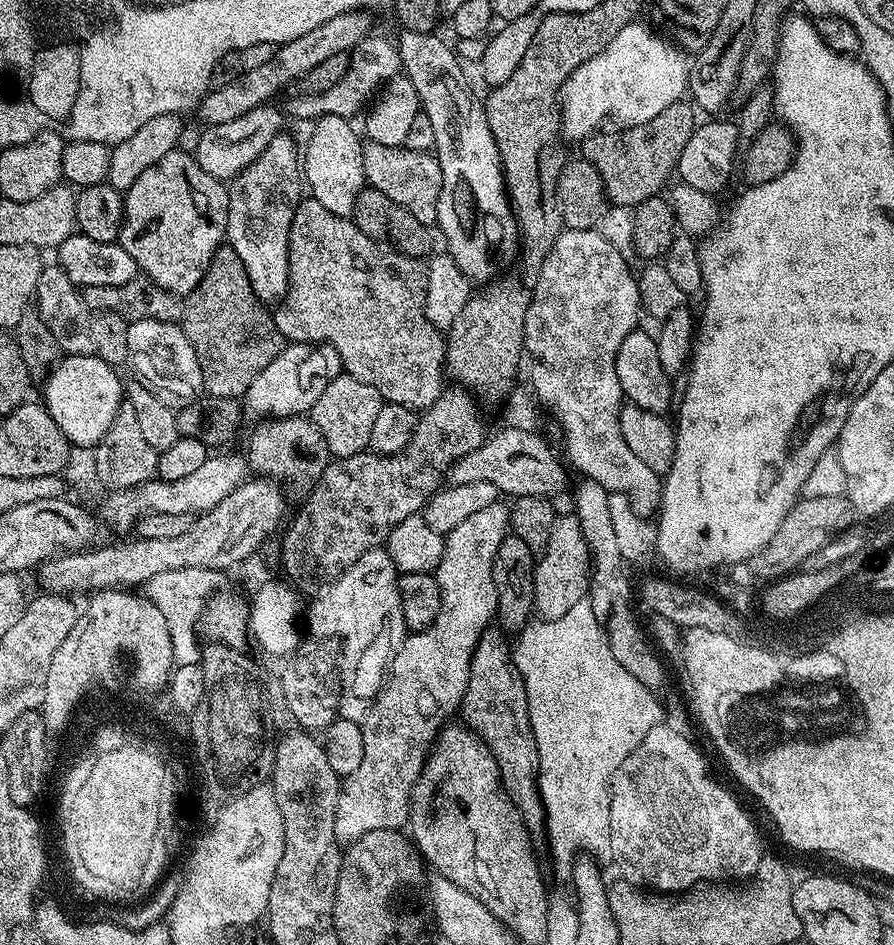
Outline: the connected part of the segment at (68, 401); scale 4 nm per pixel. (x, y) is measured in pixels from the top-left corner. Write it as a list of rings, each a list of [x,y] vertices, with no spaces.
[[[65,355],[48,373],[44,384],[42,403],[48,409],[50,418],[58,422],[62,434],[69,445],[91,449],[110,430],[114,414],[126,396],[126,388],[120,384],[120,376],[115,367],[107,364],[100,356]]]

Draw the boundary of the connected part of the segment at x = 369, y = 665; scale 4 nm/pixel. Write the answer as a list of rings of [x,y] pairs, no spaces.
[[[383,547],[372,548],[369,552],[362,554],[360,558],[353,565],[349,566],[345,572],[337,577],[332,583],[319,593],[320,597],[313,602],[312,605],[307,605],[306,608],[306,628],[308,628],[313,637],[316,638],[335,638],[338,641],[338,659],[340,661],[340,678],[342,681],[342,696],[346,701],[347,715],[352,718],[359,717],[365,711],[367,705],[371,704],[376,699],[376,695],[380,693],[380,689],[386,679],[388,665],[392,659],[392,653],[396,651],[399,644],[404,641],[406,629],[404,626],[404,619],[402,618],[402,598],[398,598],[398,569],[396,564],[390,558],[390,554]]]

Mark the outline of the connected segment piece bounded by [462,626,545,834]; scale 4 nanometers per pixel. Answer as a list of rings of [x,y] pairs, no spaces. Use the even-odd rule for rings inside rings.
[[[496,626],[488,627],[480,635],[480,645],[474,650],[470,662],[470,678],[466,682],[462,720],[490,750],[500,771],[504,791],[519,810],[529,833],[537,834],[536,832],[545,831],[544,803],[538,783],[540,762],[536,759],[536,743],[530,726],[526,686],[522,682],[522,674],[518,674],[518,666],[512,661],[512,648],[509,644],[509,637]]]

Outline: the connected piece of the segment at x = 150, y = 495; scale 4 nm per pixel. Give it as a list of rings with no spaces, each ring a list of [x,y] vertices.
[[[224,454],[209,455],[206,462],[202,462],[202,467],[193,470],[186,478],[177,480],[162,480],[153,478],[142,482],[138,486],[128,488],[125,492],[113,492],[104,504],[104,520],[112,528],[124,532],[135,529],[137,520],[148,515],[149,512],[158,514],[199,514],[208,512],[218,502],[245,483],[249,475],[250,468],[245,457],[240,456],[220,456]]]

